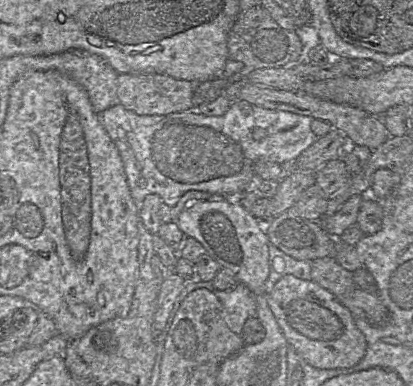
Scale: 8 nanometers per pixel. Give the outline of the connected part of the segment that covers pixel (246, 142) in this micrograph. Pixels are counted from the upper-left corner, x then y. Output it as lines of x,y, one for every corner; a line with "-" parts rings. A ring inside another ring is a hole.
247,101
232,102
228,111
221,116
206,116
194,109
163,115
138,115
117,104
98,113
98,118
118,148
131,196
139,206
149,194
157,194
165,204
173,206
190,190
208,192
240,203
244,192
257,190
250,188
257,160
265,159
282,166
292,166
301,153
318,139
311,129
314,118
263,108
-
255,128
265,129
267,136
255,140

